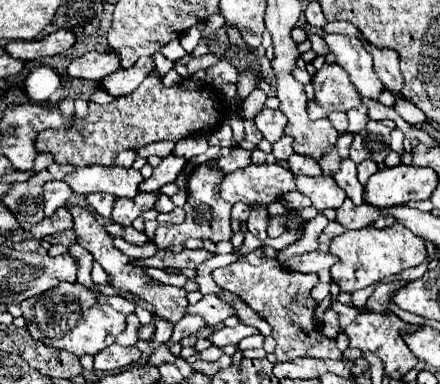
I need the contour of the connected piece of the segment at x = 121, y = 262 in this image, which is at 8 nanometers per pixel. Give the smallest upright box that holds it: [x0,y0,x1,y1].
[67,206,187,340]

